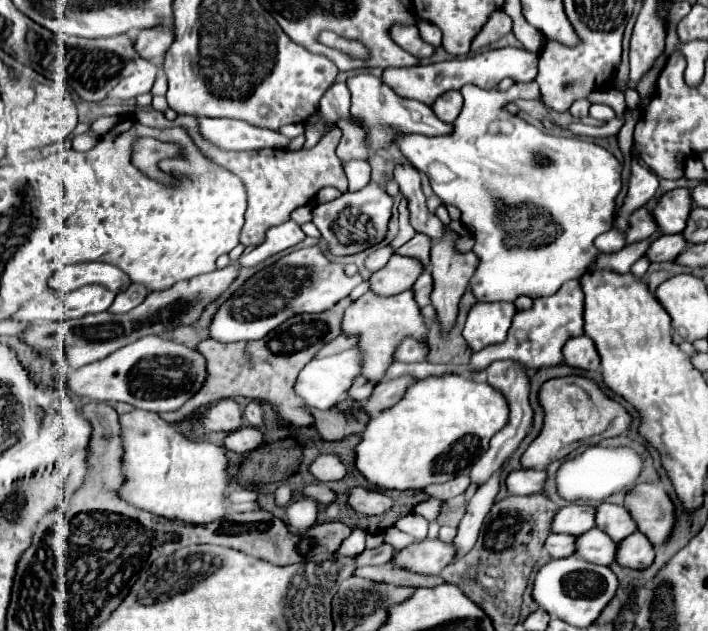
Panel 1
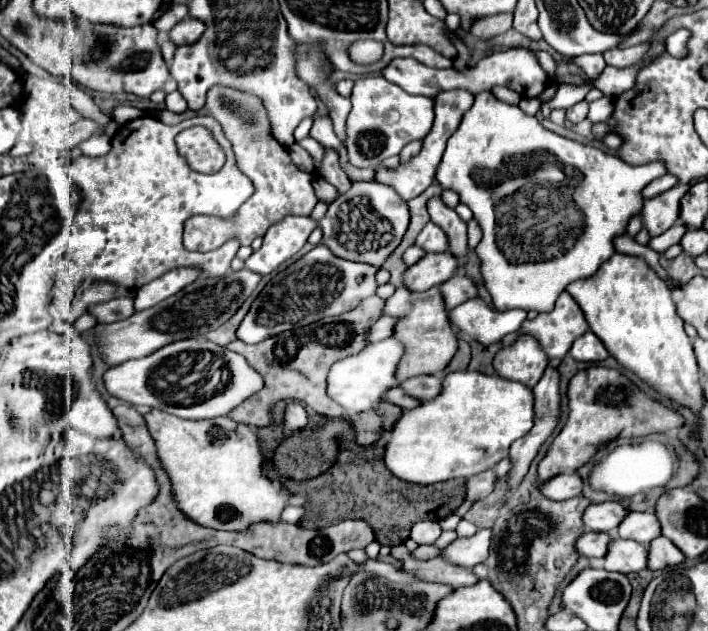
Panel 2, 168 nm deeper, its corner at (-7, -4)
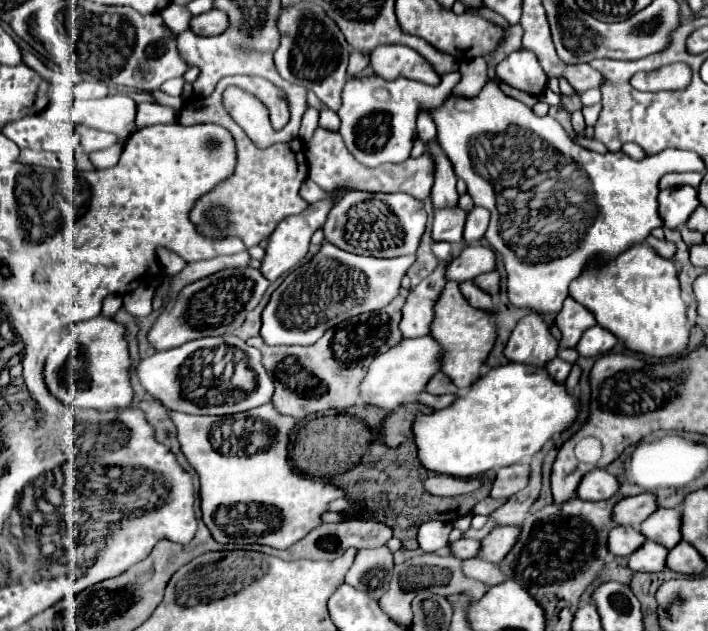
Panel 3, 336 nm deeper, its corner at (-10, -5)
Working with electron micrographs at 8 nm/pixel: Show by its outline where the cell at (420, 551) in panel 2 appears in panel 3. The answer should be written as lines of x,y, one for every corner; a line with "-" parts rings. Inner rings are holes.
462,538
458,542
452,544
452,552
454,556
458,558
476,558
478,552
480,552
480,540
474,540
474,538

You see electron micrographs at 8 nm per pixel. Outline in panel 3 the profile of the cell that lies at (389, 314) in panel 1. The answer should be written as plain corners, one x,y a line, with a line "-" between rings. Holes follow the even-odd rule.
448,282
440,300
436,302
436,318
432,322
432,336
442,344
444,348
444,360
442,360
442,372
452,378
452,382
466,392
476,378
480,378
482,368
486,366
486,358
490,356
498,328
494,322
494,312
484,312
480,308
474,308
468,304
468,300
458,290
458,282

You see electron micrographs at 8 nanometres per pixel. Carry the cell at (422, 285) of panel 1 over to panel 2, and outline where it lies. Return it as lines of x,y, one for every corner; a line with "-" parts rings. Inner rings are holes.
453,275
449,281
439,285
441,295
445,297
445,309
455,309
457,305
461,305
461,301
469,301
473,297
477,297
477,287
475,283
465,277
465,275

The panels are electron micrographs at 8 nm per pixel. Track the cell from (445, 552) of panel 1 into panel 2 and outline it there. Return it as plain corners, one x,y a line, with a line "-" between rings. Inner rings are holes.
479,529
473,537
455,539
451,545
447,545
441,551
441,559
449,561
451,565
471,569
487,559
489,541
491,541
491,529

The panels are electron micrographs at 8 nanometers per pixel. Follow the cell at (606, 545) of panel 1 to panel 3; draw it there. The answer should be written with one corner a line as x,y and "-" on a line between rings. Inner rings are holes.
648,540
640,550
628,556
628,566
634,572
660,572
666,568
666,556
668,556
666,546

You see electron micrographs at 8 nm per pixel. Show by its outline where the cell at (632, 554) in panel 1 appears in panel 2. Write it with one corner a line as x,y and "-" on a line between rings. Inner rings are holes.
657,537
649,543
649,563
647,569
663,569
681,563
683,553
665,537

